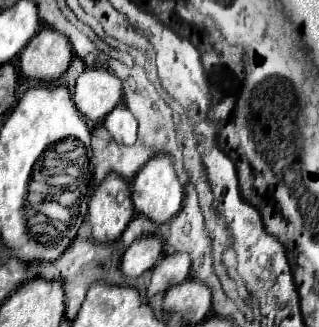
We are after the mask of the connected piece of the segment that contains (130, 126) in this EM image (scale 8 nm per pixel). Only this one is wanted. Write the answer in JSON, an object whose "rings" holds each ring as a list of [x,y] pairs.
{"rings":[[[118,104],[104,120],[106,130],[110,132],[110,136],[124,146],[130,146],[136,142],[136,130],[138,130],[138,122],[134,118],[134,114],[124,106]]]}

